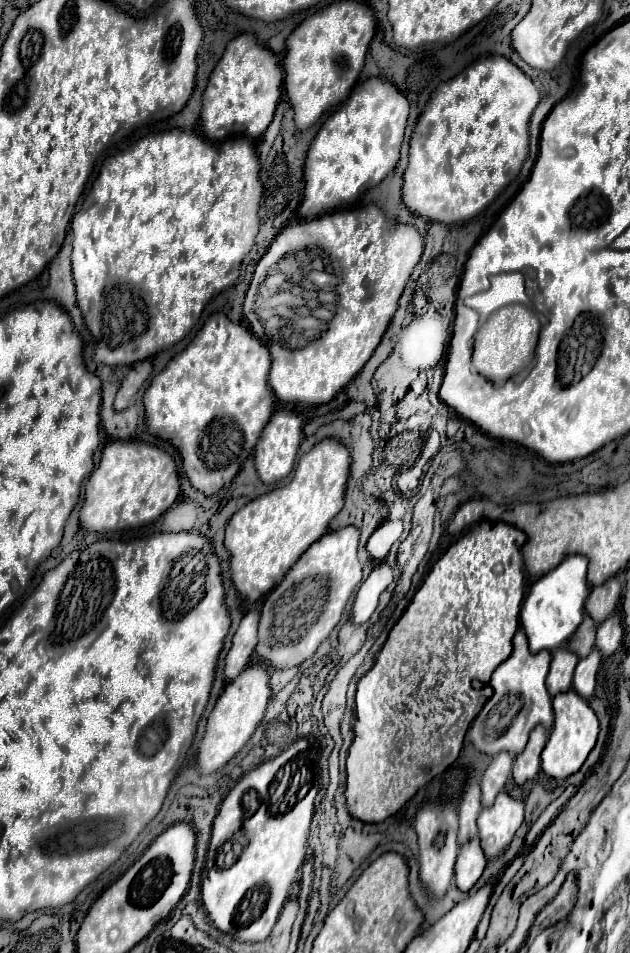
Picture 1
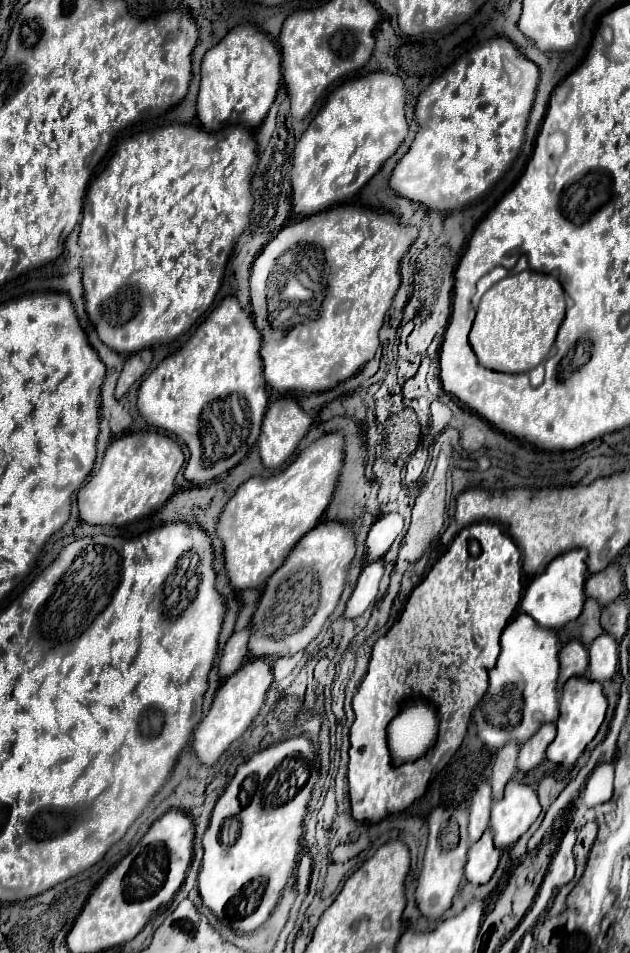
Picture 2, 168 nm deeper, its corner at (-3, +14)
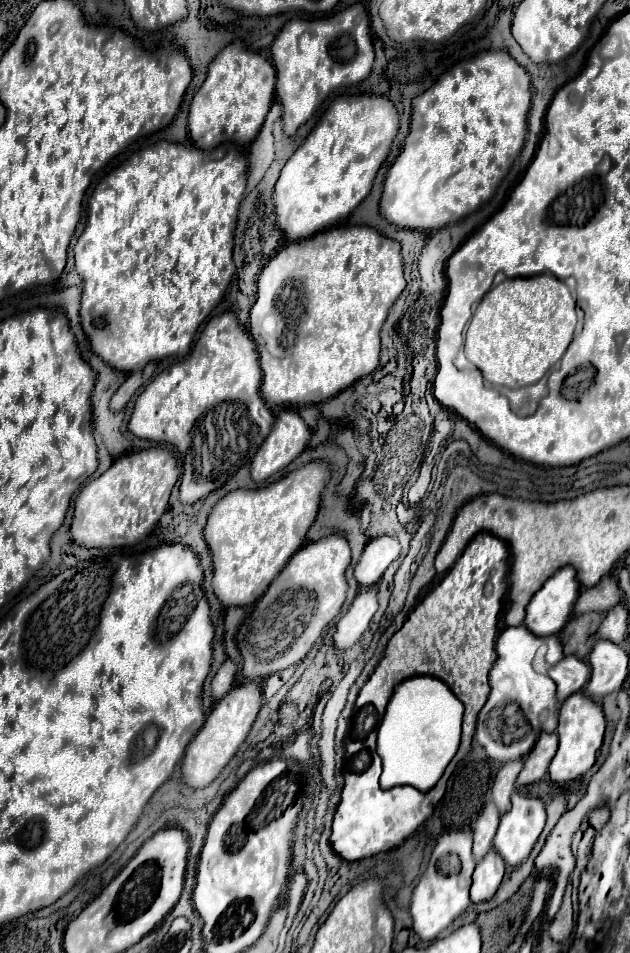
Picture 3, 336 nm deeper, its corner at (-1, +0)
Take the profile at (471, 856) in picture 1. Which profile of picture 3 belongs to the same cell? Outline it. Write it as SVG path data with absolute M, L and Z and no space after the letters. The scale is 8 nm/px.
M496 850L488 852L488 856L484 856L484 860L478 862L474 876L472 876L474 878L472 888L470 888L472 902L492 900L492 896L498 892L498 888L502 884L504 870L506 870L506 864L504 864L502 856Z

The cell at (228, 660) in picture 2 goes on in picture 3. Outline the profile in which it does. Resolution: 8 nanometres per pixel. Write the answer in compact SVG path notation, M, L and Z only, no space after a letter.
M226 660L216 672L216 676L212 678L212 698L214 700L220 700L222 696L230 692L230 688L234 686L234 674L236 674L236 664L232 660Z

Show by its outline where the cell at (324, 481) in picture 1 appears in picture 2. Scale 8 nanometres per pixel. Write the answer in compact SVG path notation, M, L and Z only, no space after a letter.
M344 434L320 436L282 472L270 478L250 478L228 500L220 514L218 538L224 542L226 574L234 590L260 588L284 564L298 540L322 518L344 466Z

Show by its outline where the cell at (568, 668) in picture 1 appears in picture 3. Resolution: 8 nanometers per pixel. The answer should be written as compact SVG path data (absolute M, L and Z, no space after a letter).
M564 656L558 664L554 664L550 668L548 676L558 686L558 692L556 692L558 702L564 702L570 694L584 688L584 684L588 682L588 676L590 676L590 668L584 660L580 660L576 656Z

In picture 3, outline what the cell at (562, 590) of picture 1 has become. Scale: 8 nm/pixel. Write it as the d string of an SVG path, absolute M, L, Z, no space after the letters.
M566 566L558 570L528 602L524 626L536 636L558 634L572 614L578 592L580 584L574 568Z

